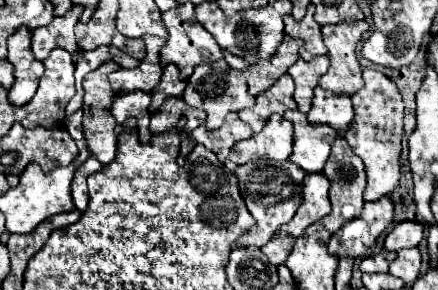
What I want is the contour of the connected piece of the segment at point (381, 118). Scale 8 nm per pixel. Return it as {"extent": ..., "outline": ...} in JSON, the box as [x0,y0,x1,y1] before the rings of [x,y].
{"extent":[344,69,404,201],"outline":[[[364,69],[364,87],[352,95],[354,103],[354,123],[348,127],[344,139],[352,151],[364,161],[368,183],[364,189],[364,201],[376,201],[384,195],[390,195],[400,179],[400,151],[402,151],[402,117],[404,103],[402,95],[392,79],[374,69]]]}

